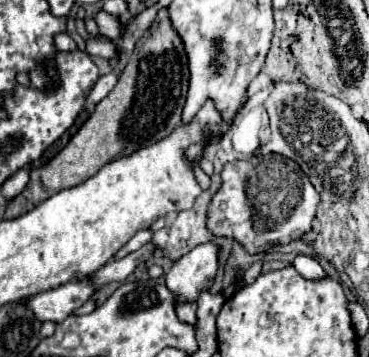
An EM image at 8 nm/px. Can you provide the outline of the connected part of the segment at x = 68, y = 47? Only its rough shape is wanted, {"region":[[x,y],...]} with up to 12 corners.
{"region":[[68,33],[56,35],[58,51],[76,51],[74,39]]}

